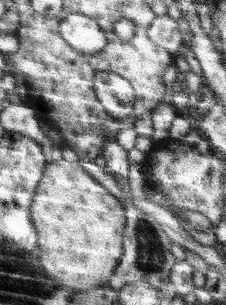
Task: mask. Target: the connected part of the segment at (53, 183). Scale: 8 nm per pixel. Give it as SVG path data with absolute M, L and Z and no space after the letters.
M53 161L46 164L35 190L30 213L37 231L37 246L40 247L40 263L46 273L58 279L62 285L73 289L94 289L106 285L116 266L122 261L122 235L126 217L120 201L112 197L98 181L94 181L76 162Z

